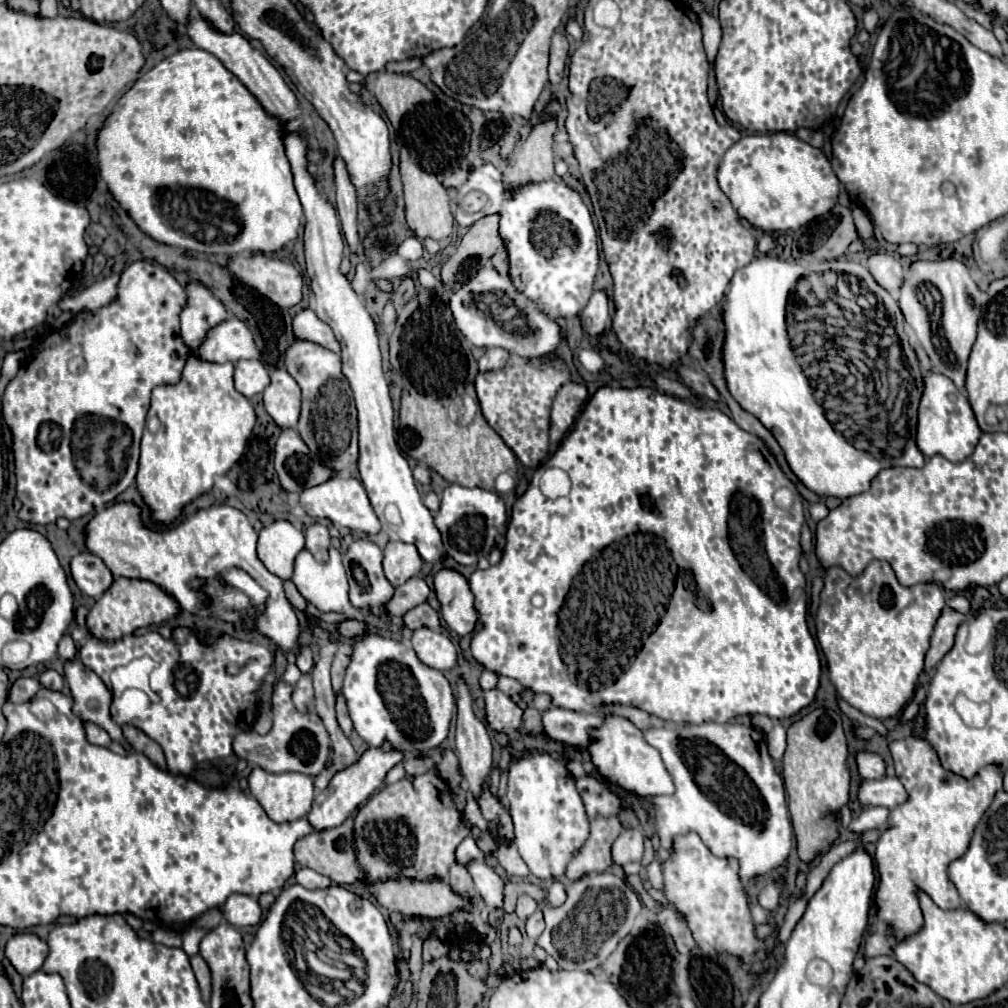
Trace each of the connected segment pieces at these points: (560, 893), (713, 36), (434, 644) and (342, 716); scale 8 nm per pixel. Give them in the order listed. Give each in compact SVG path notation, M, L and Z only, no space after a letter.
M553 881L553 883L547 887L547 903L549 903L551 907L559 907L559 905L565 903L565 899L567 899L567 891L565 891L563 883Z
M701 13L699 19L701 19L701 27L703 27L705 53L707 53L707 59L713 63L715 55L717 55L717 49L719 49L719 43L721 43L721 25L709 13Z
M417 629L417 631L413 631L411 641L413 641L413 649L415 649L417 657L427 667L433 667L433 669L439 669L439 671L455 667L457 649L449 641L449 637L445 637L441 631Z
M335 693L335 695L337 695L337 723L339 723L339 727L343 729L345 735L351 735L351 731L353 731L353 723L351 723L351 719L349 719L349 715L347 715L345 699L343 699L341 693Z

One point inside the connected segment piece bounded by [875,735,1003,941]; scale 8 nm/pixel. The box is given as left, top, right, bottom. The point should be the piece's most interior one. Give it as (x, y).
(933, 828)

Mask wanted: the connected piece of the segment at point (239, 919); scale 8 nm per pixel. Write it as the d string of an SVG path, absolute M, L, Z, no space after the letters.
M235 893L235 895L229 895L229 899L225 901L223 917L235 927L257 925L261 921L261 907L255 897Z

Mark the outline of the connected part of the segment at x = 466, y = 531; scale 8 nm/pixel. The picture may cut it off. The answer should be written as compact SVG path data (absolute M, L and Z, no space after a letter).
M449 485L441 497L441 509L435 515L435 525L441 531L443 547L449 557L461 565L477 565L479 557L489 557L495 547L499 529L507 523L507 511L503 499L495 491L481 487Z

